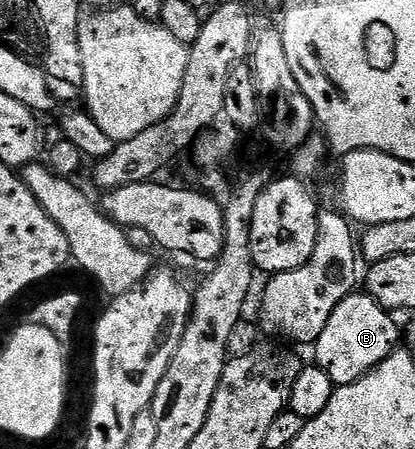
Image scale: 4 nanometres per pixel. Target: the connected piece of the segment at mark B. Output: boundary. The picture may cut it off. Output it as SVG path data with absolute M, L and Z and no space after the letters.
M367 294L360 295L347 296L335 306L315 345L316 367L322 368L335 386L353 384L363 378L392 354L396 345L393 343L399 340L399 328L397 332L396 322L389 317L392 315Z

